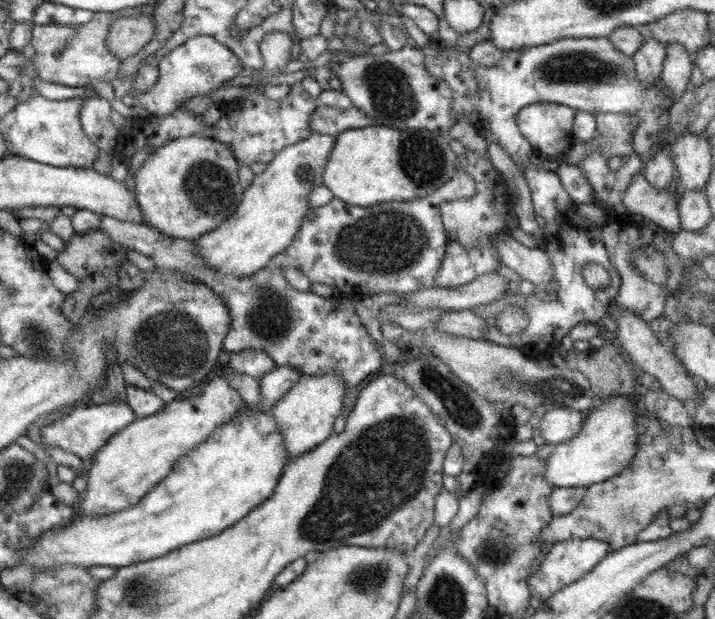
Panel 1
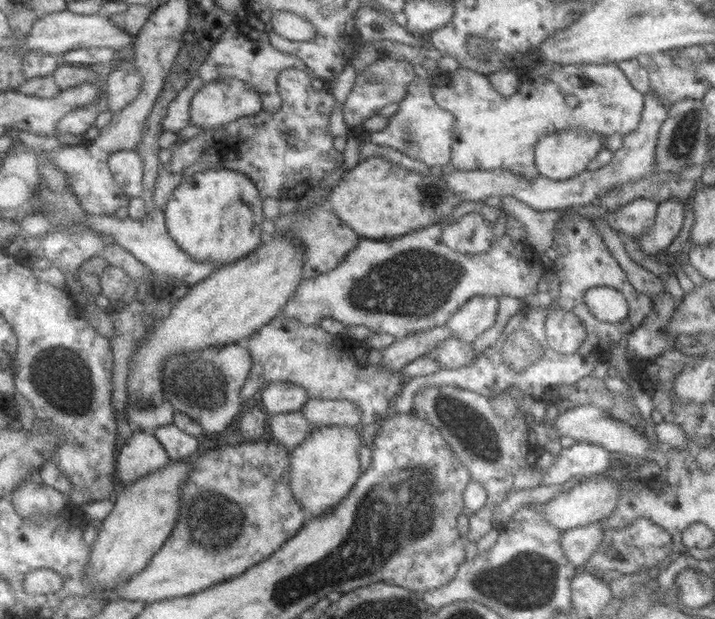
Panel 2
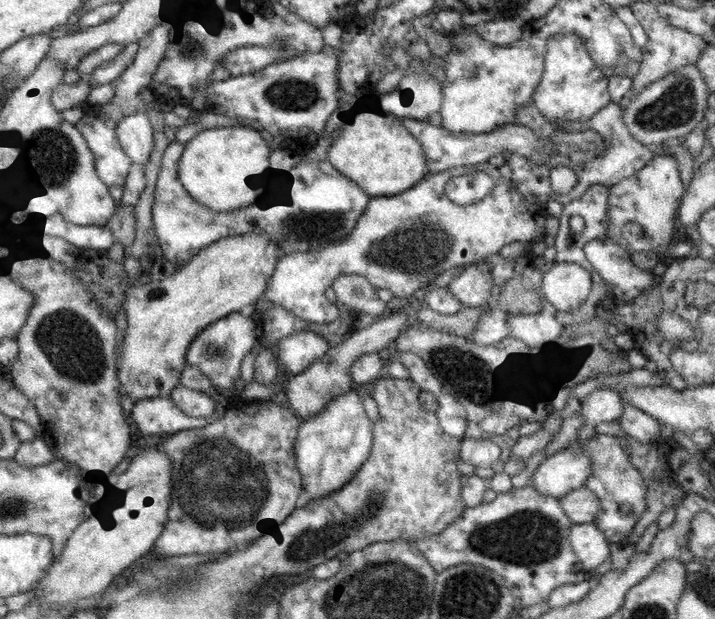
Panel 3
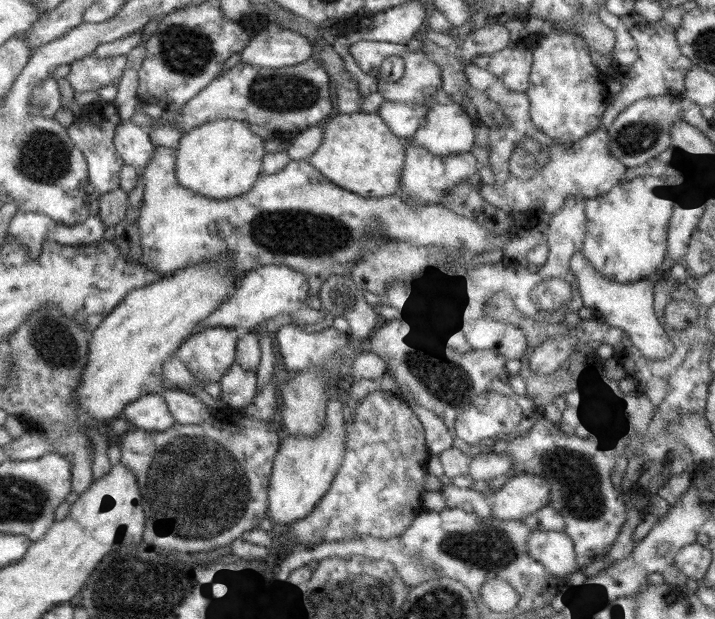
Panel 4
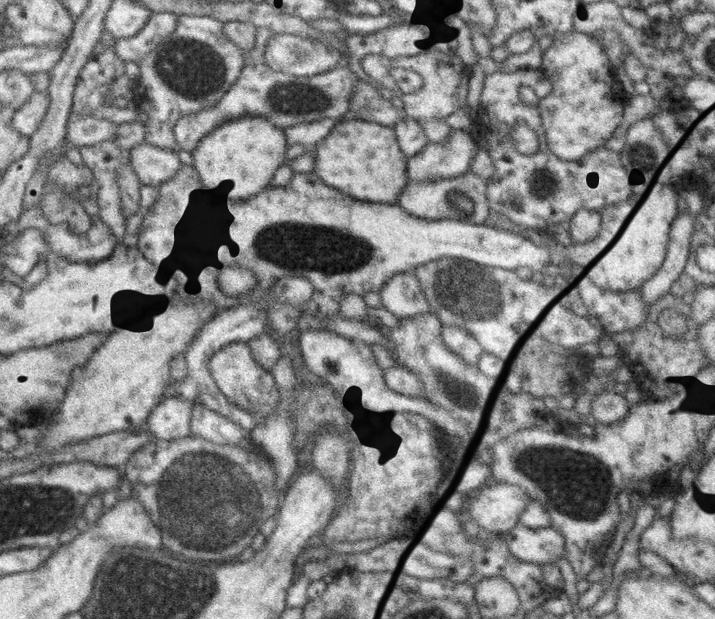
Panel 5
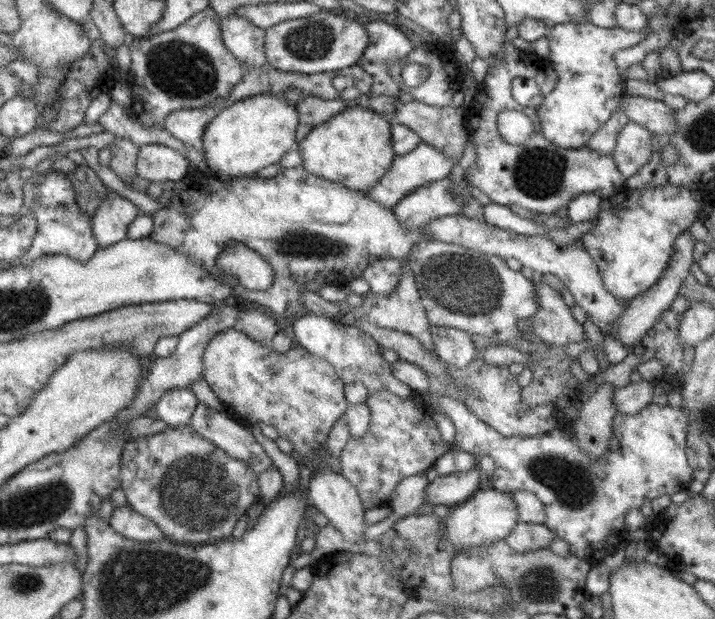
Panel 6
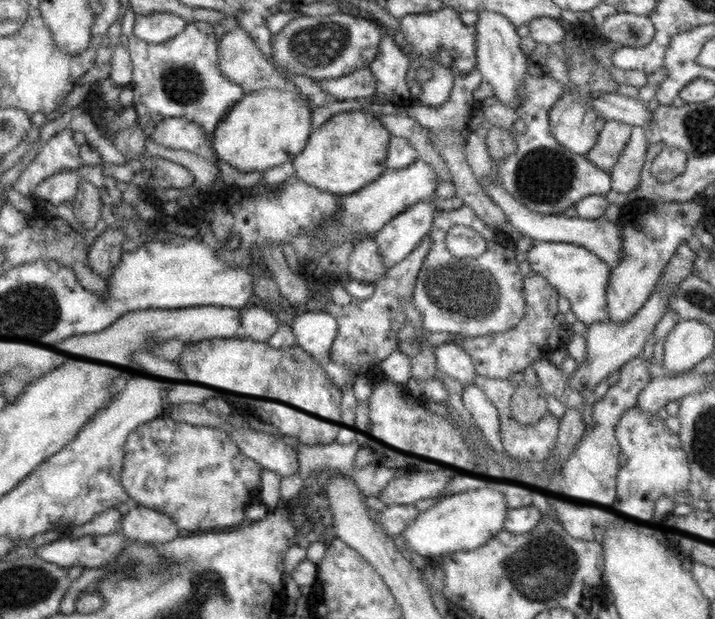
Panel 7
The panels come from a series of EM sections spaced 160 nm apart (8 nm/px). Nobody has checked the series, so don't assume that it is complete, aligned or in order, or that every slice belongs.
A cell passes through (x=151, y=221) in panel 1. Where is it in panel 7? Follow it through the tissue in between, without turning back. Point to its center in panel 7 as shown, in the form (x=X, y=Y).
(x=265, y=128)

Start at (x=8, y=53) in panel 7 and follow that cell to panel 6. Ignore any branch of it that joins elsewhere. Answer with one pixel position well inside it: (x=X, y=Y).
(x=46, y=38)

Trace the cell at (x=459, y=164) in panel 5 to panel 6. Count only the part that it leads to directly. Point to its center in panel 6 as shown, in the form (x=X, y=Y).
(x=424, y=164)

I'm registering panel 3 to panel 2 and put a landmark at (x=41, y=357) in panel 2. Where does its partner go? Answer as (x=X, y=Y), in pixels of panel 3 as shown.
(x=43, y=322)

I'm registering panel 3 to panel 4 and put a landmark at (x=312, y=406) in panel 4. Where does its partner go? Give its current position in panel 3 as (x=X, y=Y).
(x=335, y=402)

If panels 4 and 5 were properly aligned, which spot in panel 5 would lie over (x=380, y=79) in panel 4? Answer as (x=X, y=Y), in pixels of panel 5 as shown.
(x=388, y=89)

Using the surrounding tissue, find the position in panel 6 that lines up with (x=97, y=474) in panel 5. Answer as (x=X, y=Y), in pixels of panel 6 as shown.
(x=89, y=464)

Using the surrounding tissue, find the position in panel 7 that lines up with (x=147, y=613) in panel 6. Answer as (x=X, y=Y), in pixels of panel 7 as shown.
(x=149, y=606)

